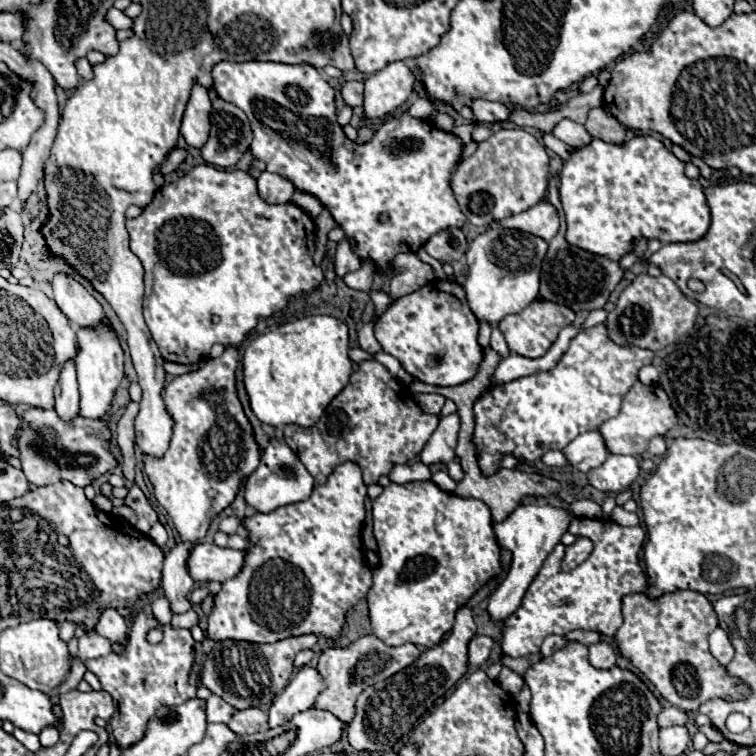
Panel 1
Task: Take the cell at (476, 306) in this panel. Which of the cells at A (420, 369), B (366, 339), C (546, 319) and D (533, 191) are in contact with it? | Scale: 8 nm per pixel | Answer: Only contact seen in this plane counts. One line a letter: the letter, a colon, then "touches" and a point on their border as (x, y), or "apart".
A: touches (468, 305)
B: apart
C: touches (519, 312)
D: touches (489, 225)

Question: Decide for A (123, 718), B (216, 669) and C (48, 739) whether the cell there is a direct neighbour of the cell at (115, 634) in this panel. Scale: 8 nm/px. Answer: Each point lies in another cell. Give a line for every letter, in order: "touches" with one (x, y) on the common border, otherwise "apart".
A: touches (127, 633)
B: apart
C: apart

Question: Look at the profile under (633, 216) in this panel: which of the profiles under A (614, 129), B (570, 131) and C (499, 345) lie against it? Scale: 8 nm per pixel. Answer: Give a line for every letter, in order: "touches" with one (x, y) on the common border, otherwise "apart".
A: touches (608, 141)
B: touches (583, 145)
C: apart

